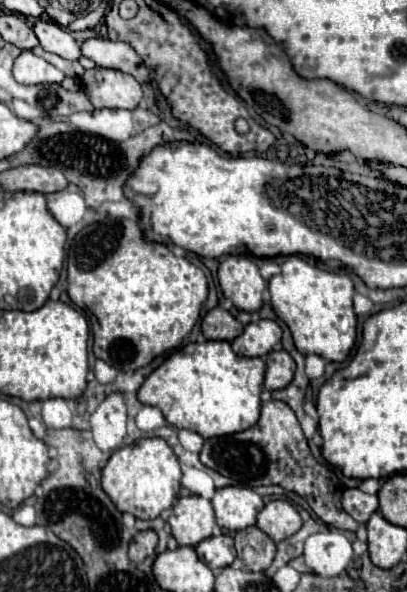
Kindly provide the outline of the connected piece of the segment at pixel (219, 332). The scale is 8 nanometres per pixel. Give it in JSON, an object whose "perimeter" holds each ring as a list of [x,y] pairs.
{"perimeter":[[[215,307],[211,309],[203,321],[201,321],[201,331],[207,339],[221,339],[221,341],[233,341],[233,337],[241,335],[243,325],[225,309]]]}

